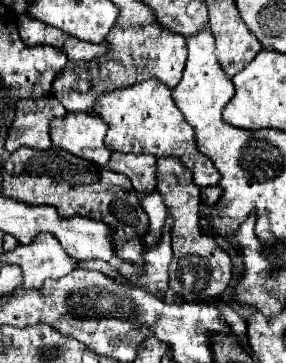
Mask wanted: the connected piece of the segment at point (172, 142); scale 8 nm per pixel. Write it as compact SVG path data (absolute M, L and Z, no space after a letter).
M145 80L133 84L129 88L111 92L97 102L99 116L109 124L107 132L107 148L113 152L133 152L133 154L153 154L153 156L177 156L193 174L193 182L199 188L217 186L219 172L213 162L197 150L195 132L179 112L173 102L171 88L165 86L161 80Z

